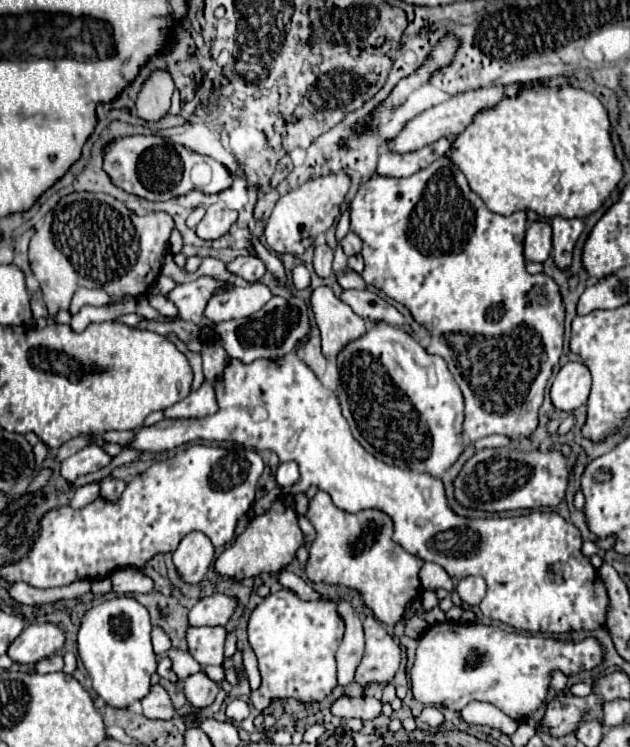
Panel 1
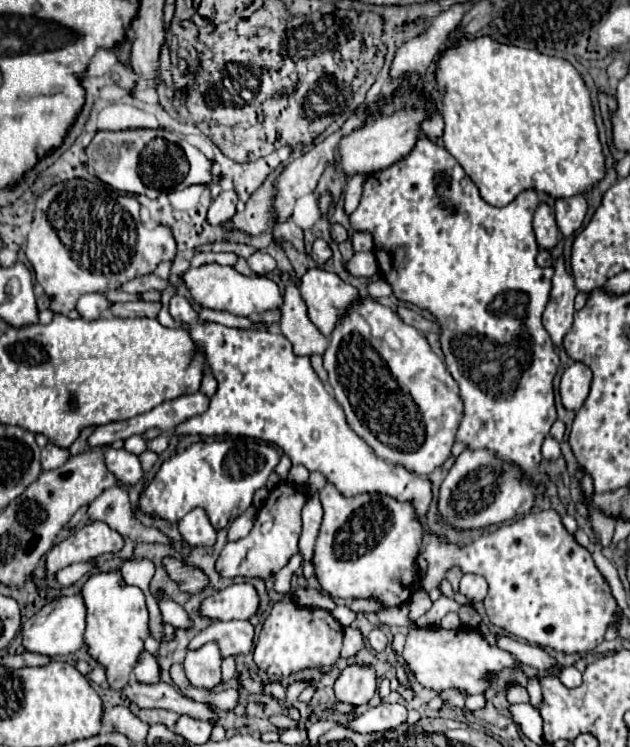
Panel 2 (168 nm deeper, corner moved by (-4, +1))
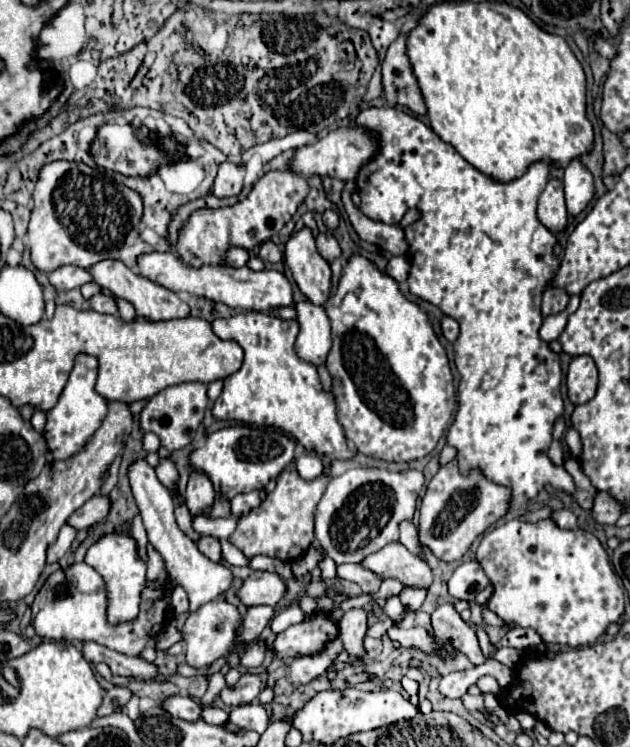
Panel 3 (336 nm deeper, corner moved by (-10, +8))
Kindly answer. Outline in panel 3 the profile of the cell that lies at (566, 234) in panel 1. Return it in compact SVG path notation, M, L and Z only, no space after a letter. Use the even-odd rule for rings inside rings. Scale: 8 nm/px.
M573 161L565 169L563 185L569 215L579 215L593 199L593 175L581 165L581 161Z

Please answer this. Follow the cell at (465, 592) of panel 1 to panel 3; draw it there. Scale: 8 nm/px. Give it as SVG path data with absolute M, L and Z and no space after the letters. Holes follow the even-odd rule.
M467 561L467 563L461 563L455 569L453 577L449 579L449 593L455 599L471 601L487 585L489 585L489 579L483 573L481 565L477 561Z

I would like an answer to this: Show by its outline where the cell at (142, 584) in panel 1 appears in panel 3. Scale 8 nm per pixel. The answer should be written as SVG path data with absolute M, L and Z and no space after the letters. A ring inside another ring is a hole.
M215 599L215 601L209 601L205 603L203 607L199 607L197 611L189 613L185 625L183 625L183 633L185 633L185 653L187 653L187 663L195 669L199 667L207 667L211 665L215 659L223 657L233 641L235 641L235 631L237 631L237 625L241 623L241 615L237 611L237 607L229 605L227 601L223 599Z

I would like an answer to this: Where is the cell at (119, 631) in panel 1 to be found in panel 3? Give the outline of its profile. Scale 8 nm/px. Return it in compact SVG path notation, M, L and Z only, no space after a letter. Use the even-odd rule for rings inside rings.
M107 535L101 537L89 551L85 557L85 563L91 565L105 581L107 587L107 619L111 625L119 625L119 623L127 623L131 619L135 619L135 615L139 615L139 603L141 603L141 593L145 587L145 563L139 561L137 553L135 553L135 539L127 537L127 535Z

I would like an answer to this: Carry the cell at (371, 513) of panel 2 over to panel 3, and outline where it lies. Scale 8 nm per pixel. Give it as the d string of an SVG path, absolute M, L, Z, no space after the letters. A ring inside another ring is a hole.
M353 467L339 477L331 477L329 485L315 511L315 541L325 549L325 553L337 563L361 563L371 553L377 553L389 543L399 543L399 523L413 521L417 509L417 497L423 489L425 477L421 471L393 473L377 467Z

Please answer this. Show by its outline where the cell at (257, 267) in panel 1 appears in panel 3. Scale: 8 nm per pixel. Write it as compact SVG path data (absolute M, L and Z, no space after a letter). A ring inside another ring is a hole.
M265 241L265 243L261 245L259 257L261 257L265 263L281 263L281 261L283 261L283 253L281 253L279 245L275 245L273 241Z

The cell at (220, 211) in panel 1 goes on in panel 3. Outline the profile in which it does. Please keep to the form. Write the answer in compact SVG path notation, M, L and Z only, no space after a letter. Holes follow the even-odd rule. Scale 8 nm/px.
M229 161L223 163L213 183L213 195L219 199L237 197L243 189L243 175L245 175L245 169L241 165L235 165Z

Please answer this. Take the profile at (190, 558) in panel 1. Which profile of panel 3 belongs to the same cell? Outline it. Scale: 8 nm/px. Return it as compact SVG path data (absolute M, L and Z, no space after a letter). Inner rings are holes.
M193 471L189 475L187 493L185 493L185 505L191 511L193 517L197 515L209 515L215 503L215 491L207 475Z

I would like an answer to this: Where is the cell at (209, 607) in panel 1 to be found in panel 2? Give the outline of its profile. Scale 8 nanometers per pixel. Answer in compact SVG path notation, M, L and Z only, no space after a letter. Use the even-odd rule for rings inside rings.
M249 582L231 584L225 590L207 596L201 614L215 620L249 620L259 608L259 594Z

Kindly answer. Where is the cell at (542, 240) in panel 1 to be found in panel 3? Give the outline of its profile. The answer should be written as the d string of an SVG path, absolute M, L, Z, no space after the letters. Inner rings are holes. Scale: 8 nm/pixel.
M551 179L545 191L539 195L537 217L551 233L559 233L565 229L567 209L563 199L563 183L559 179Z

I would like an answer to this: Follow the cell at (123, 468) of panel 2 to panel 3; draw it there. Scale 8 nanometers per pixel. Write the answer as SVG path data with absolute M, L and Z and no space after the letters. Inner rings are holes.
M135 459L131 465L129 465L129 471L127 471L127 477L129 477L129 483L131 483L131 489L133 489L133 495L135 495L135 501L137 501L137 507L141 511L141 517L143 517L143 525L147 529L147 535L149 535L149 543L153 545L153 549L157 549L165 561L165 567L167 567L167 573L169 573L169 579L173 585L181 585L187 595L189 595L189 611L195 611L199 609L201 605L217 599L223 591L227 591L233 583L233 575L231 571L221 565L221 563L213 563L211 559L207 559L199 549L197 545L193 543L193 539L189 539L175 523L175 515L173 515L173 499L171 499L171 493L165 485L159 483L159 479L155 477L155 469L145 461L145 459Z

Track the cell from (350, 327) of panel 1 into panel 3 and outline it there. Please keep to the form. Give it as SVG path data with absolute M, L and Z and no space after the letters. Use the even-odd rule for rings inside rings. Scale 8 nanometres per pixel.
M305 227L285 243L285 265L291 269L301 293L313 303L327 303L331 297L331 267L319 255L311 231Z

